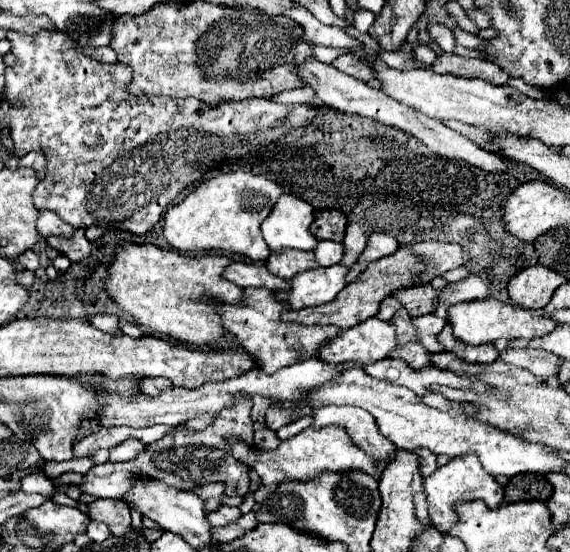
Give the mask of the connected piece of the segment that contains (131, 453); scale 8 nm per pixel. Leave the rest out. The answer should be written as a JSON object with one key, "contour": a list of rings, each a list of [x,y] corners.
{"contour":[[[127,439],[127,441],[123,441],[121,445],[117,445],[117,447],[113,447],[109,453],[109,461],[111,463],[117,463],[117,461],[131,461],[131,459],[135,459],[143,449],[145,449],[147,445],[145,443],[141,443],[141,441],[137,441],[137,439]]]}

